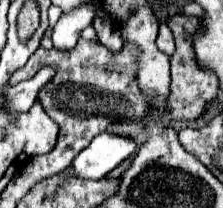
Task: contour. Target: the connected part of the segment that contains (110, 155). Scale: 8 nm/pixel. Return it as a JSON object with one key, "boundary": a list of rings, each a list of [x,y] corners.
{"boundary":[[[104,131],[96,135],[92,143],[72,161],[72,175],[84,179],[102,179],[124,159],[128,159],[136,147],[138,145],[134,139]]]}

